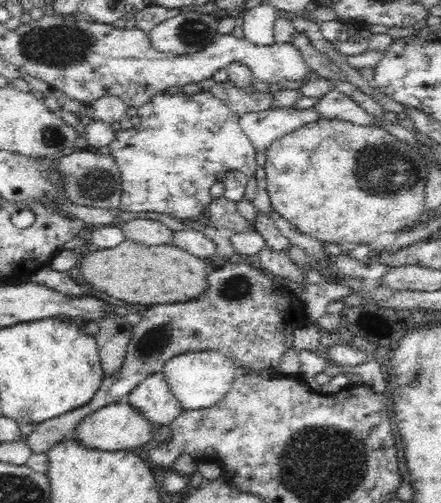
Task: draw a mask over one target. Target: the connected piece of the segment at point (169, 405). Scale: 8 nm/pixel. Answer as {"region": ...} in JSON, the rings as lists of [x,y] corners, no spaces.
{"region":[[[163,373],[153,374],[129,393],[129,402],[152,423],[169,425],[183,410]]]}

